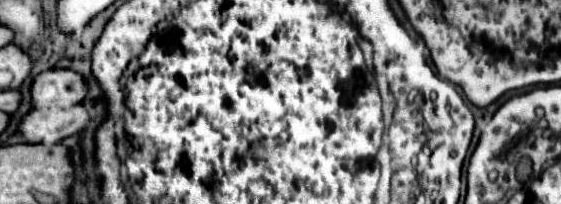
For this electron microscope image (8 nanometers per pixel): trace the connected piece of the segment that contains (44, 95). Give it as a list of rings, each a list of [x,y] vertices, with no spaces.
[[[45,70],[35,76],[29,92],[33,108],[67,108],[85,98],[85,84],[71,70]]]

